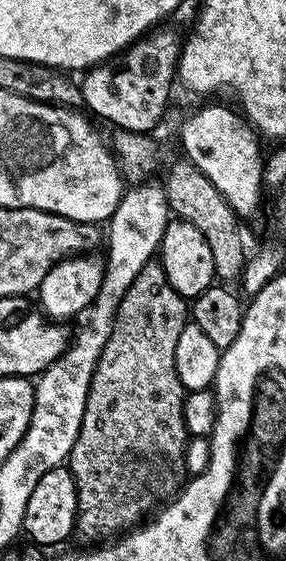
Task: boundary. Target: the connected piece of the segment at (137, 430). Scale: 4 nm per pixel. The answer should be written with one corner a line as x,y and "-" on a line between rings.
159,262
142,266
142,274
138,274
138,278
134,278
134,282
130,282
130,290
126,290
126,294
116,311
116,321
110,330
110,338
98,358
96,369
94,370
94,378
90,382
90,394
86,398
86,410
82,414
82,426
78,430
78,438
74,442
74,446
70,450
66,461
66,467
72,473
72,477
76,483
76,497
78,498
76,532
79,535
84,535
86,539
92,540
88,542
96,542
101,538
112,538
121,530
131,530
137,527
161,503
160,496
171,498
182,487
180,472
182,473
184,450
190,443
190,437
188,435
188,427
184,424
184,398
186,389
184,389
182,382
178,378
178,370
174,370
174,349
178,346
178,334
182,334
184,325
189,323
189,320
189,305
186,303
185,297
180,296
170,286
170,282
166,278
166,270
163,266

